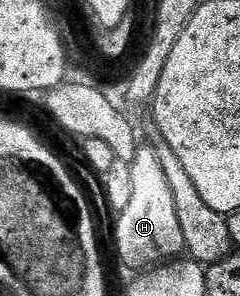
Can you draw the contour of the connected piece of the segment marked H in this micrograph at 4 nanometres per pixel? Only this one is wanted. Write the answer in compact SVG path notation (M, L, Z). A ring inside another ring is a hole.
M138 147L128 166L131 170L131 198L125 209L115 216L117 256L129 268L149 270L185 252L183 230L179 230L179 218L175 215L171 186L167 186L167 174L163 174L163 166L159 166L159 158L153 153L152 147Z

